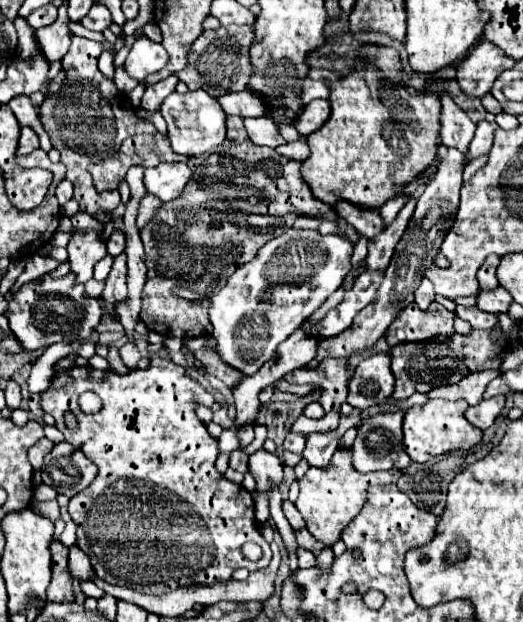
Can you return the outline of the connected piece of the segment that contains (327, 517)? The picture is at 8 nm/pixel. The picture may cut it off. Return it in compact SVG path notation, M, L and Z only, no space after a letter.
M340 448L336 456L330 460L330 466L316 468L312 466L306 476L300 480L300 496L296 500L296 508L306 520L306 530L322 542L326 548L332 548L340 540L340 532L348 526L348 522L360 512L366 500L366 490L378 484L396 484L400 478L400 470L386 472L368 472L360 474L352 466L352 450Z

